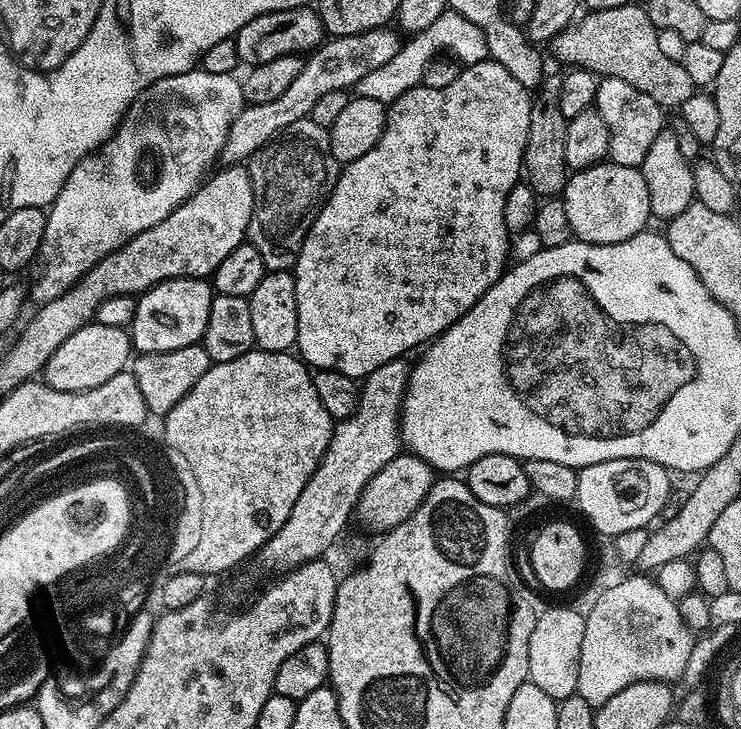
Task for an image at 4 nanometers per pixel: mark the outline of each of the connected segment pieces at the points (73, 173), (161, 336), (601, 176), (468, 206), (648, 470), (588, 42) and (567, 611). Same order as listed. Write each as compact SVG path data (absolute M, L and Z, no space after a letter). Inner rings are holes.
M193 70L190 72L183 72L182 74L174 74L162 78L154 85L154 90L144 92L139 96L133 104L128 108L127 114L124 116L124 121L120 123L116 132L111 138L106 141L97 151L83 156L78 162L78 166L74 166L74 170L70 170L70 178L66 178L66 182L62 186L62 190L58 194L58 198L47 209L46 215L48 221L46 222L46 234L42 238L42 246L40 247L40 254L35 261L34 269L36 268L36 277L32 280L32 288L30 284L30 296L36 299L37 305L45 304L51 300L57 300L62 294L66 294L66 290L70 290L76 283L79 282L85 274L87 274L95 264L100 260L106 258L111 252L114 252L126 246L126 242L130 242L130 238L134 238L138 234L142 234L142 230L150 230L150 226L158 226L158 222L162 222L162 218L166 218L179 204L198 191L200 185L208 179L210 173L213 171L214 165L220 160L220 152L226 146L226 138L230 134L230 130L234 126L234 122L244 113L246 101L244 99L244 85L233 74L210 74L203 70ZM144 151L153 152L156 155L156 160L160 163L160 169L156 172L156 181L153 184L143 184L139 180L140 176L140 159L144 156Z
M189 276L167 280L148 289L137 299L134 318L130 325L133 349L137 353L162 354L166 350L182 350L182 346L201 343L206 330L206 322L210 319L210 302L213 295L214 289L207 279Z
M601 162L591 168L573 171L562 193L566 214L570 218L572 235L575 239L585 240L587 244L617 244L634 238L649 227L648 220L653 219L650 210L650 190L646 190L646 178L639 168L618 166L611 162Z
M491 58L479 60L477 64L467 65L459 70L461 72L449 84L444 84L441 88L427 88L427 86L411 88L406 90L406 94L402 94L402 98L398 98L393 104L387 105L388 117L386 118L386 126L382 130L382 138L378 138L378 146L374 146L374 150L369 150L368 153L362 154L362 158L343 165L334 190L328 196L326 203L320 207L318 218L314 218L314 226L310 226L310 230L302 242L302 250L298 254L294 269L296 277L294 290L298 298L298 334L296 335L295 347L298 349L300 359L308 365L309 369L337 371L338 374L348 375L350 379L357 382L363 381L365 376L369 376L371 372L378 370L378 366L386 366L386 362L407 357L409 355L407 352L411 348L418 347L417 349L419 349L421 346L435 340L437 336L441 336L447 328L454 326L454 322L458 322L458 318L462 318L462 314L466 314L466 310L470 310L470 306L474 306L474 302L478 302L478 298L482 298L482 294L486 294L486 290L490 290L490 286L494 286L494 282L498 282L498 278L506 271L506 265L510 260L510 233L506 230L506 222L504 221L506 194L510 194L510 190L514 190L514 186L521 183L522 180L524 151L526 150L528 135L530 134L530 110L532 109L534 96L529 89L522 86L522 82L518 82L518 78L514 78L514 74L510 74L510 70L506 70L506 66L494 62Z
M649 460L598 462L579 469L574 504L602 535L613 538L623 531L647 528L659 517L674 487L671 478L669 469Z
M626 2L622 6L614 6L614 10L589 11L584 15L571 26L562 29L551 41L550 49L552 48L553 54L564 63L564 66L585 68L600 78L605 76L622 78L622 82L630 82L634 90L642 90L642 94L654 98L654 102L663 105L666 100L664 97L666 61L658 47L658 30L648 18L647 7L640 5L639 8L632 2Z
M566 606L541 609L527 650L529 681L554 701L562 701L577 693L578 666L581 660L582 637L585 634L585 615Z

